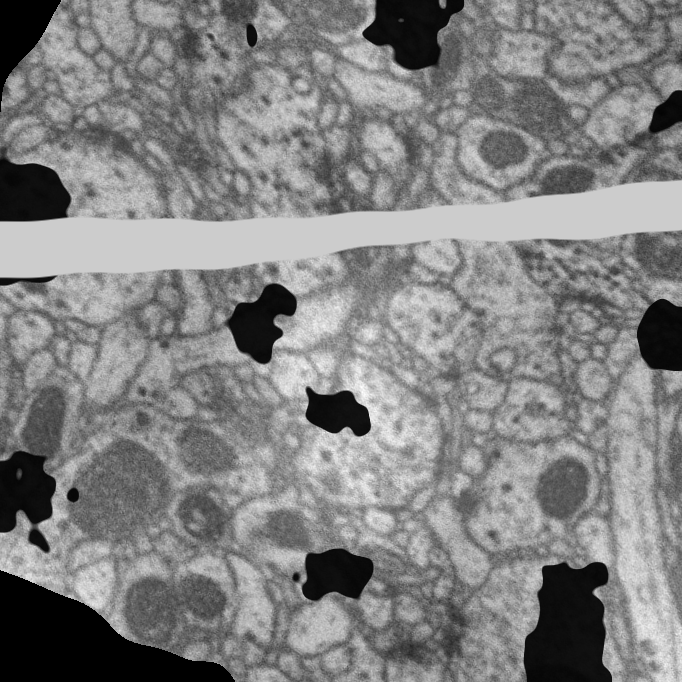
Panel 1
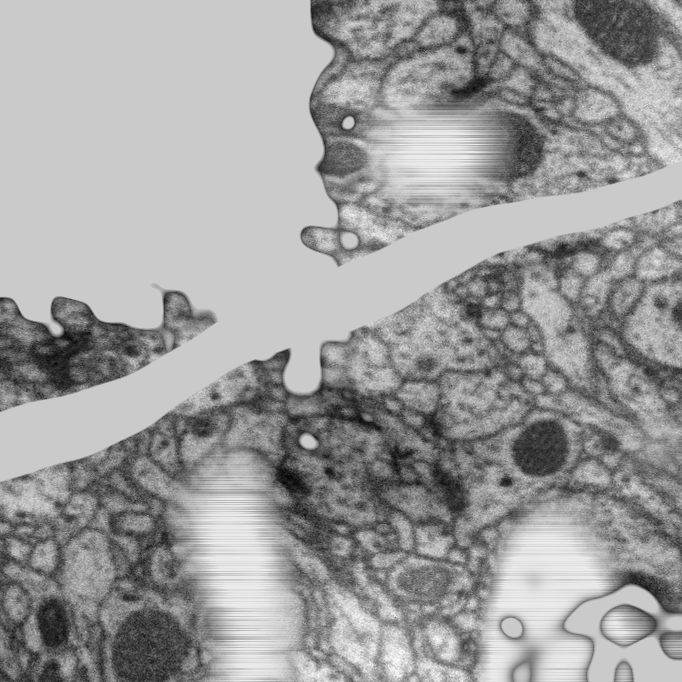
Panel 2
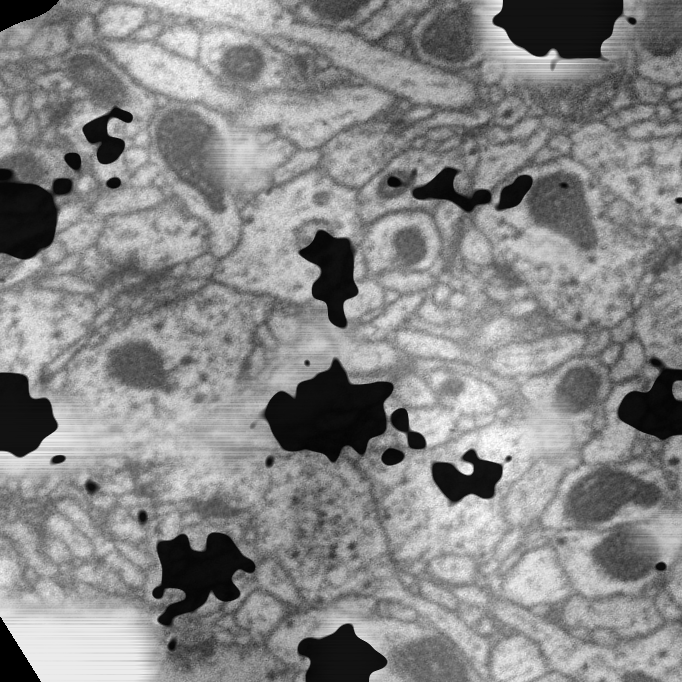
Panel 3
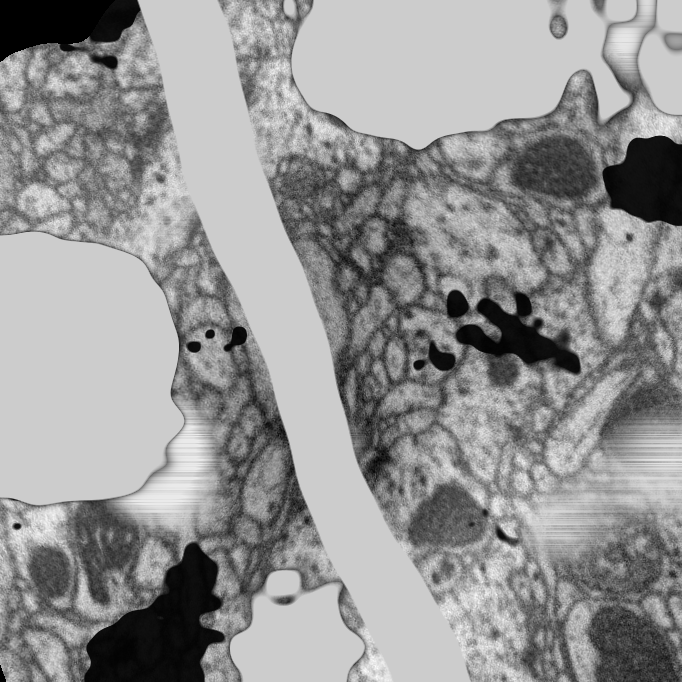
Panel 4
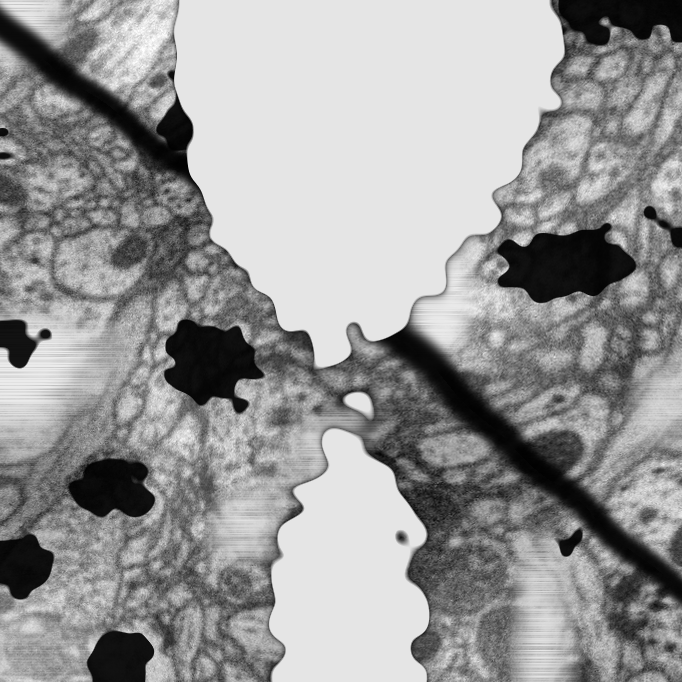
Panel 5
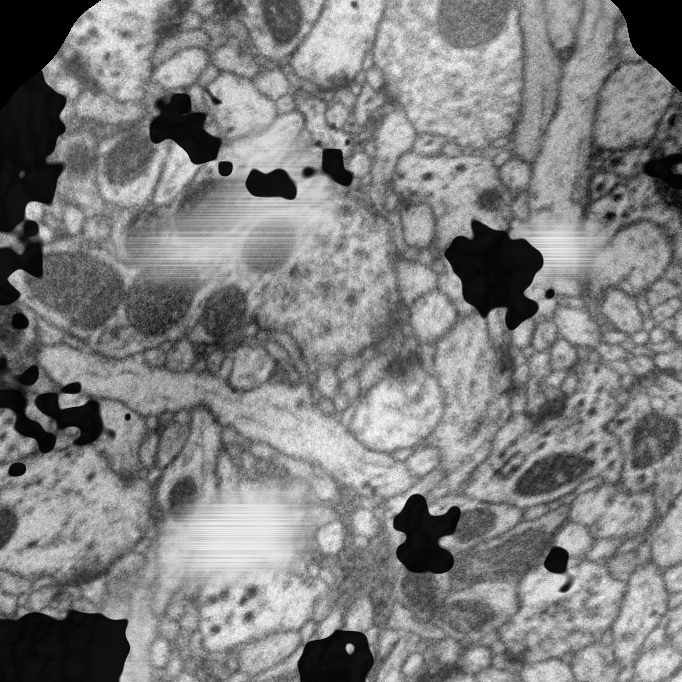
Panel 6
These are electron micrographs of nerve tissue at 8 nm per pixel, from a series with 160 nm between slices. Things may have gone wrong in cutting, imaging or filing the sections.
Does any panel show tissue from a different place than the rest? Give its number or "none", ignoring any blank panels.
none

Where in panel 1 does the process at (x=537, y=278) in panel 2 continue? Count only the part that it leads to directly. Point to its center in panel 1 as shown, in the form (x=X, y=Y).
(x=667, y=650)

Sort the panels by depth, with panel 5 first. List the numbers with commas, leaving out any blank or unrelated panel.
5, 6, 1, 2, 4, 3

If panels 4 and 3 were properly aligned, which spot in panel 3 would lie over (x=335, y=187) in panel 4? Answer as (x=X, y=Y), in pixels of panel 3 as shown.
(x=255, y=373)

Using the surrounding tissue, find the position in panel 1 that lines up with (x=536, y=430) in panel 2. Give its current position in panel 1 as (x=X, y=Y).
(x=568, y=466)

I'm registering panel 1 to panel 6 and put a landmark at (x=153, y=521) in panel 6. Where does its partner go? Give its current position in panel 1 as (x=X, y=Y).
(x=167, y=188)

